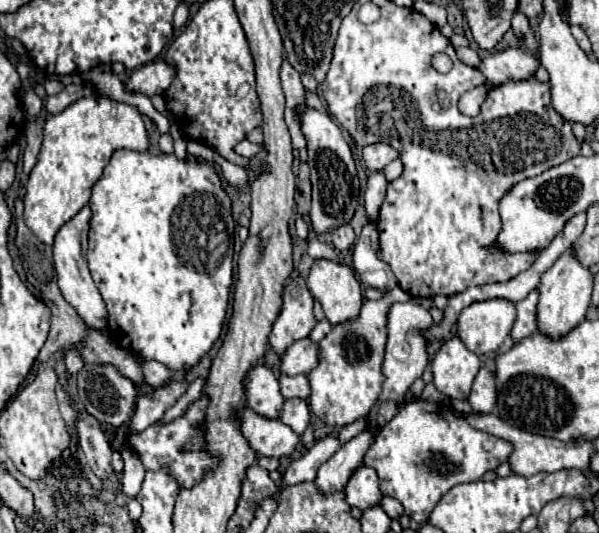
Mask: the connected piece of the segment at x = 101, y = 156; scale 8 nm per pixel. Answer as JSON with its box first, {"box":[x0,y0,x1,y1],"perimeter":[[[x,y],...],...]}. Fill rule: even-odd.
{"box":[23,96,149,246],"perimeter":[[[107,96],[81,98],[61,114],[47,118],[43,144],[37,164],[29,174],[23,198],[25,224],[37,238],[41,238],[41,242],[53,246],[59,228],[89,204],[93,184],[101,178],[111,154],[119,148],[135,152],[145,152],[149,148],[149,136],[141,114],[129,104],[115,102]]]}

